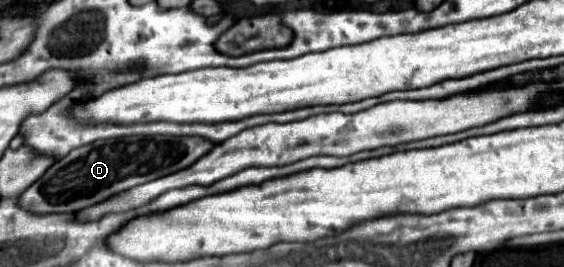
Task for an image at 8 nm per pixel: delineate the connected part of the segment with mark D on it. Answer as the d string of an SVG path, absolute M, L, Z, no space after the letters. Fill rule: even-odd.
M131 136L119 140L97 140L93 144L75 148L65 158L57 160L57 164L53 164L45 172L45 176L41 176L33 186L29 186L19 196L19 206L35 214L81 210L121 190L129 190L133 186L189 168L193 162L197 162L213 148L215 144L197 136L183 136L183 138Z

